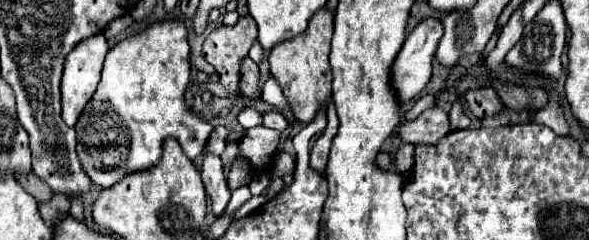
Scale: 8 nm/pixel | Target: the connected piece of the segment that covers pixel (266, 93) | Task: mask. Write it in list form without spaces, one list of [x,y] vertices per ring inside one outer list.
[[[269,76],[269,80],[263,84],[263,92],[261,92],[261,100],[265,102],[265,104],[269,104],[269,106],[273,106],[273,108],[277,108],[281,114],[285,114],[287,116],[287,120],[293,120],[293,114],[291,114],[291,108],[289,108],[289,104],[287,104],[287,100],[285,100],[285,96],[281,96],[283,92],[281,92],[281,88],[279,88],[279,84],[275,82],[275,78],[273,76]]]

